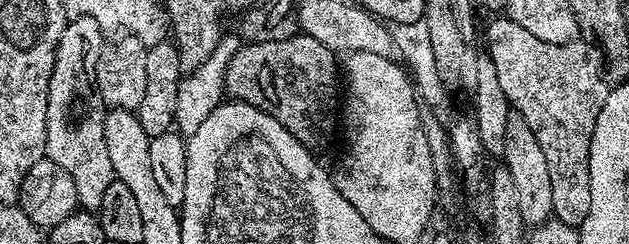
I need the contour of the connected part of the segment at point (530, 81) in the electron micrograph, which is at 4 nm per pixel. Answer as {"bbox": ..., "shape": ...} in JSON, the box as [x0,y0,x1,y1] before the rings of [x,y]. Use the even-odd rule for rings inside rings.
{"bbox":[484,17,611,228],"shape":[[[494,17],[491,19],[494,20],[491,21],[486,35],[484,31],[485,42],[486,39],[490,42],[488,57],[492,61],[492,65],[496,67],[496,78],[500,81],[500,89],[504,93],[504,97],[509,101],[511,108],[517,115],[524,117],[524,121],[528,121],[528,129],[532,129],[532,133],[536,133],[536,141],[540,141],[540,150],[544,152],[544,158],[548,160],[548,173],[552,180],[553,218],[564,221],[564,225],[572,225],[579,228],[584,221],[584,217],[588,217],[588,205],[590,204],[588,153],[590,152],[590,142],[592,141],[592,129],[596,129],[596,117],[600,117],[600,109],[604,109],[604,101],[611,89],[611,84],[607,83],[606,78],[602,76],[602,54],[598,52],[597,46],[590,41],[575,41],[572,43],[540,41],[540,37],[532,37],[532,33],[528,33],[528,29],[523,29],[522,26],[516,25],[516,21],[512,21],[508,17]]]}

